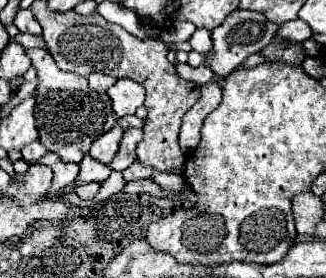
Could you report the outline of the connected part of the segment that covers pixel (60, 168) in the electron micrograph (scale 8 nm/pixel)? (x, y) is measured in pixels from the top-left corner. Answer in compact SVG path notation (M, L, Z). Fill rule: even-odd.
M47 152L43 158L39 158L37 164L47 164L47 166L51 166L51 170L53 170L53 174L55 174L55 176L53 176L53 180L55 180L53 190L55 190L55 192L59 192L61 188L73 184L75 178L77 178L77 174L79 174L79 164L65 164L63 160L59 160L57 154L51 154L51 152Z

